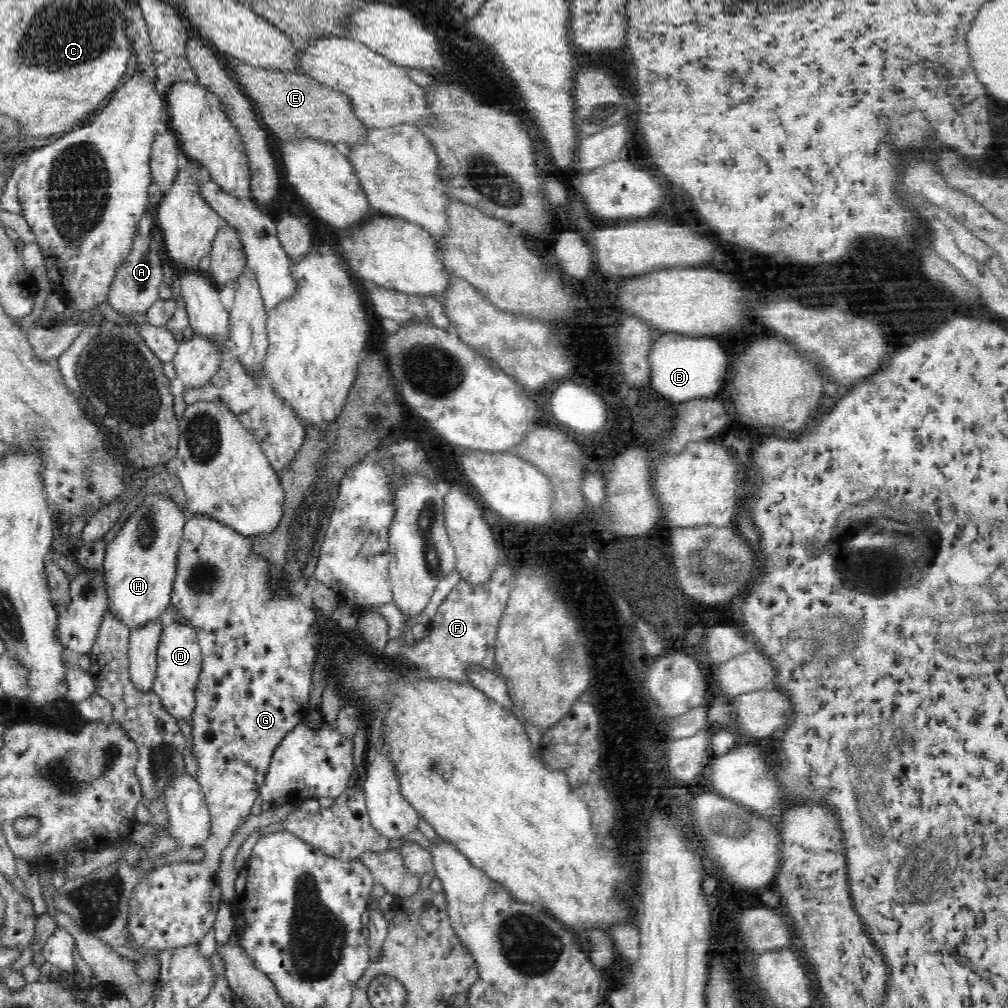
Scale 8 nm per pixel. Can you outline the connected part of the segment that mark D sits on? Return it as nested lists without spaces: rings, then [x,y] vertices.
[[[179,622],[164,627],[157,648],[156,676],[152,688],[166,709],[178,720],[191,720],[191,712],[195,707],[194,689],[202,664],[201,646],[194,627]]]

